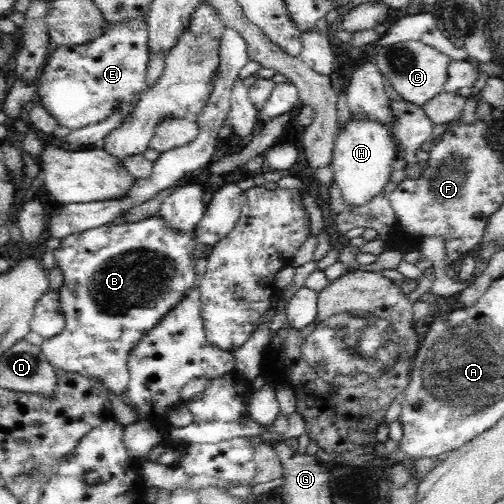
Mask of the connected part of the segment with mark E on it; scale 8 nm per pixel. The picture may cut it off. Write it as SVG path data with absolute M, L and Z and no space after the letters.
M148 15L108 23L95 39L74 47L54 47L36 79L36 96L60 126L70 130L102 122L120 104L132 102L147 88Z

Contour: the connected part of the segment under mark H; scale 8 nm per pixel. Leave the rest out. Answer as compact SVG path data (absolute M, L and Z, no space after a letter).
M354 118L347 122L345 129L338 132L333 146L330 168L333 180L342 191L344 205L360 207L384 191L390 182L392 164L397 159L391 133L383 124L371 118Z

